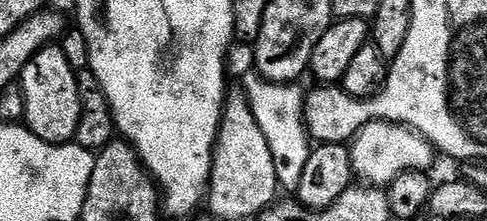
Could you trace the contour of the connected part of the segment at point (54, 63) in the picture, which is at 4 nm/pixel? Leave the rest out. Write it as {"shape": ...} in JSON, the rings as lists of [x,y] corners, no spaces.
{"shape":[[[59,45],[40,48],[39,52],[23,67],[21,76],[25,93],[25,126],[41,141],[50,143],[72,142],[77,133],[77,121],[81,121],[81,97],[79,77],[70,67]]]}

